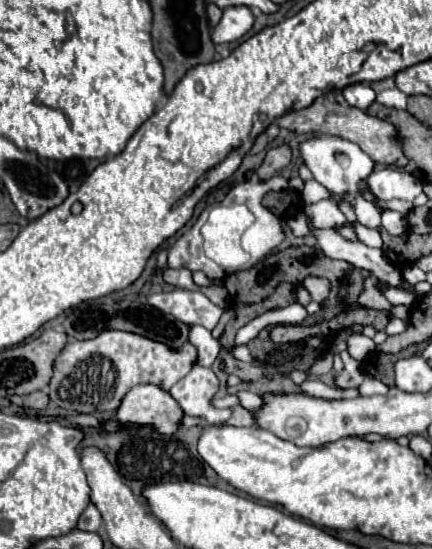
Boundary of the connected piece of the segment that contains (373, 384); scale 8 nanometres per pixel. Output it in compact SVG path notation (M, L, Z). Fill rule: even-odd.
M365 377L365 381L361 383L359 391L361 391L361 395L383 395L383 393L389 391L389 387L383 385L383 383L381 383L379 379L375 379L375 377Z

